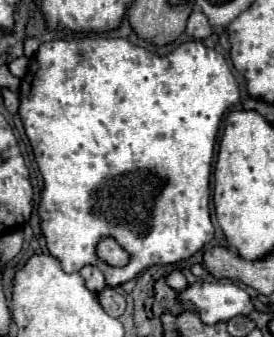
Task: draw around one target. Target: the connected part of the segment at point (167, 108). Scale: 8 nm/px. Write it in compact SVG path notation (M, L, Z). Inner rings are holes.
M95 37L95 39L73 39L73 41L55 39L55 41L41 43L37 53L31 57L27 75L21 79L21 111L19 113L21 113L25 133L31 141L35 161L43 175L43 191L41 191L41 201L39 201L41 231L47 239L49 253L61 263L61 269L65 273L75 273L85 265L97 265L97 269L105 275L107 285L117 287L137 277L143 269L151 265L177 263L177 261L189 259L199 249L203 249L213 239L213 225L211 225L209 213L210 177L213 151L215 151L213 147L215 147L215 139L217 139L223 113L237 101L239 101L239 85L229 69L229 63L225 61L223 55L219 55L215 49L205 47L201 41L181 43L175 51L171 51L165 57L151 53L143 47L137 47L129 43L127 39L119 39L119 37ZM105 237L113 237L129 253L129 263L125 267L103 265L103 261L97 257L97 243Z

